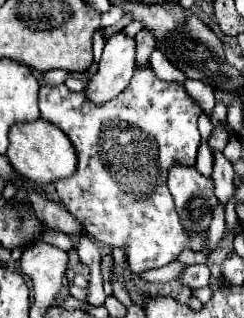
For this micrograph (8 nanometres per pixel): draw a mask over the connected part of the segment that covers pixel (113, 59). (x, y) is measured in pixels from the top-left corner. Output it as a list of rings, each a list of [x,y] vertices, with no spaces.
[[[122,33],[114,34],[105,42],[98,72],[92,76],[88,88],[84,90],[86,96],[92,102],[106,102],[114,98],[130,84],[134,68],[134,38]]]

